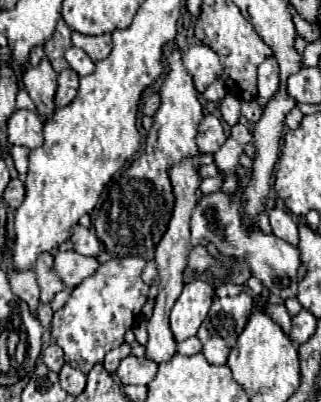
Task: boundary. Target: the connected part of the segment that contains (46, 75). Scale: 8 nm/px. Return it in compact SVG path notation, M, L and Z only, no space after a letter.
M42 58L38 66L26 66L22 74L22 82L30 98L34 100L38 114L42 118L50 118L54 114L54 92L56 92L56 72L50 66L48 58Z

